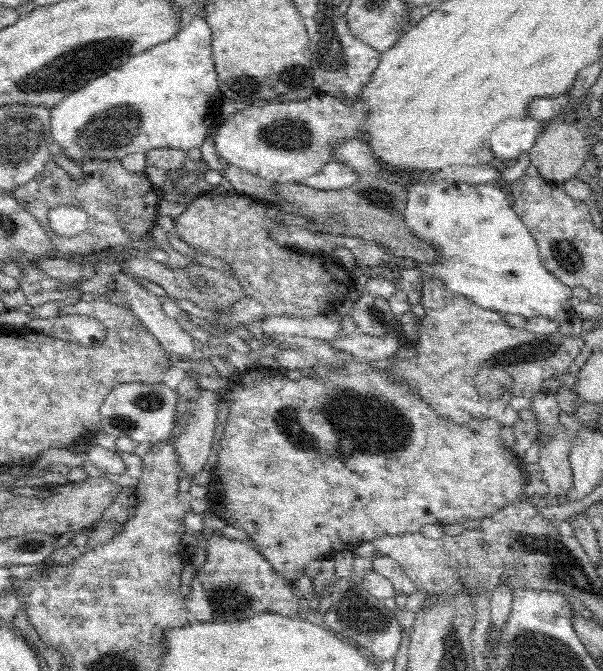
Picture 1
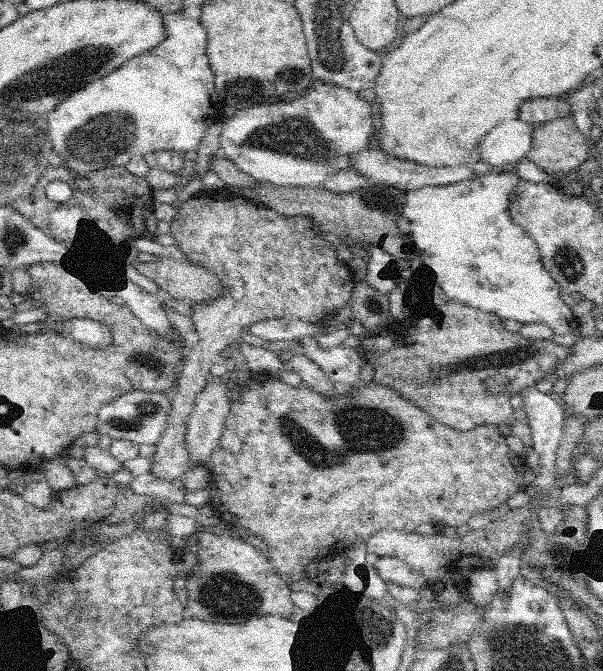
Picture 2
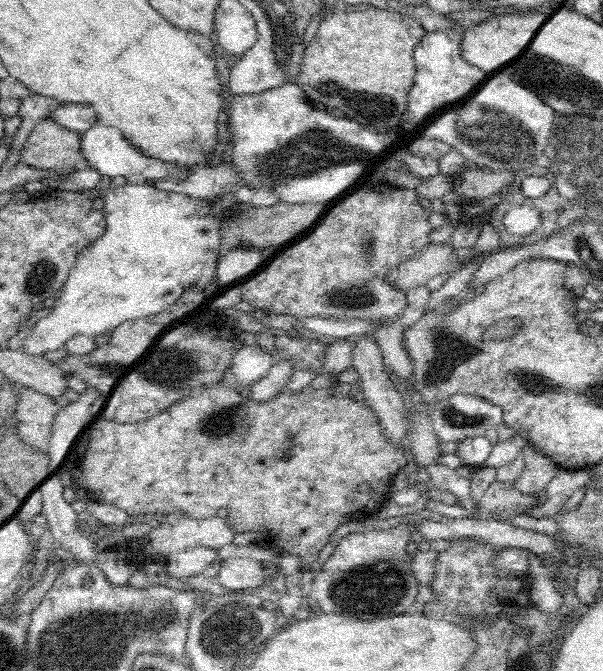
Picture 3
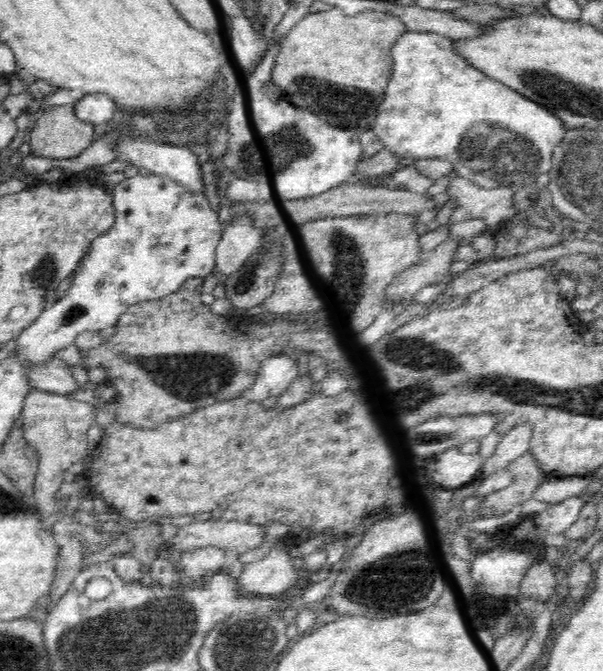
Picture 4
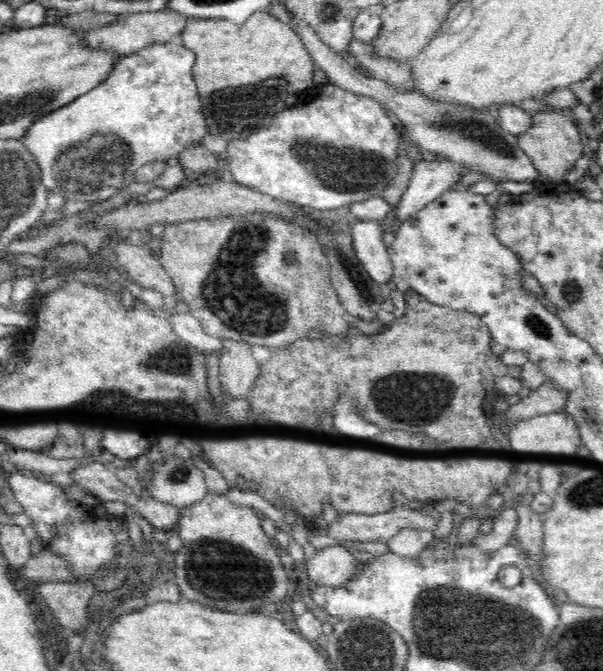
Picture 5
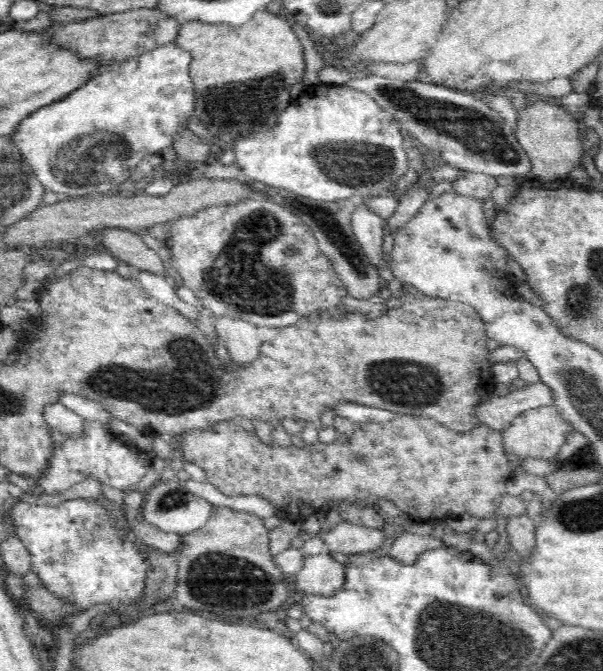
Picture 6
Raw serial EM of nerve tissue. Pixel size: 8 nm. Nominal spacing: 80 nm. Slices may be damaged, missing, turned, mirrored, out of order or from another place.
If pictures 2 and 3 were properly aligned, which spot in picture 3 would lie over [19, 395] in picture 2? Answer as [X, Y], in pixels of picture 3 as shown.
[579, 391]

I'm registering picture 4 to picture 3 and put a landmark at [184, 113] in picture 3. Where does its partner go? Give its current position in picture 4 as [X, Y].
[192, 101]

